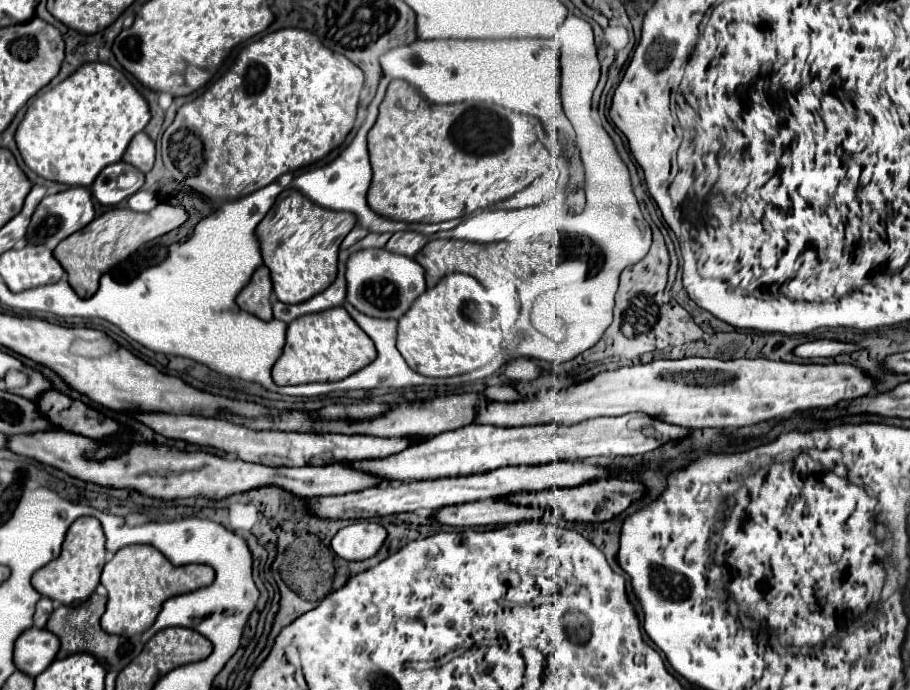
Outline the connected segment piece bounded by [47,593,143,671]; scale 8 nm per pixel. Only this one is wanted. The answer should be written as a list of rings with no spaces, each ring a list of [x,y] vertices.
[[[93,593],[87,601],[83,601],[81,605],[77,607],[67,607],[67,605],[59,605],[53,613],[51,613],[51,623],[47,621],[47,629],[51,633],[55,633],[61,641],[61,649],[57,653],[57,659],[63,659],[67,655],[73,655],[73,653],[91,653],[95,655],[101,663],[105,663],[109,669],[113,671],[121,671],[127,663],[133,661],[133,657],[137,657],[143,649],[143,643],[141,643],[141,635],[135,635],[135,643],[133,639],[127,641],[119,635],[109,635],[101,629],[99,625],[99,619],[101,615],[105,613],[105,603],[107,603],[107,597],[101,597],[97,593]]]

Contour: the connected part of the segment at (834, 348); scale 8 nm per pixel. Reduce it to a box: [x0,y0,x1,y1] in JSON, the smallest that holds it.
[795,339,857,357]

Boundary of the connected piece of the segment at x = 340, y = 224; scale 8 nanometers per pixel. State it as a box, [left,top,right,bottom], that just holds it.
[257,189,357,303]

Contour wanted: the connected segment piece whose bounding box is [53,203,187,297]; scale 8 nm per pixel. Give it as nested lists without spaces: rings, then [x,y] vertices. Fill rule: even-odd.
[[[159,205],[149,213],[135,213],[131,209],[111,209],[101,217],[93,219],[83,231],[69,235],[55,247],[55,257],[61,267],[69,275],[69,285],[75,289],[79,297],[93,297],[99,287],[101,275],[105,275],[119,261],[127,259],[133,251],[137,251],[143,243],[165,235],[187,221],[187,213],[183,207]]]

